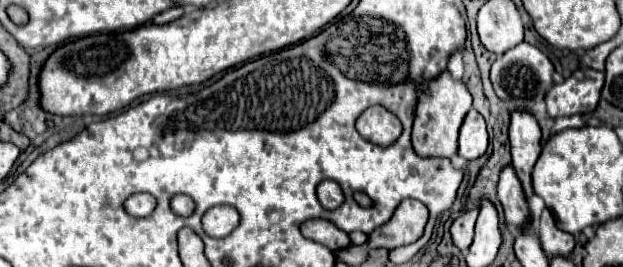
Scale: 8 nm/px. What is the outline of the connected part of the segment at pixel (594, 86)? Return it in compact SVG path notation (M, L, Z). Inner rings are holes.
M577 69L561 85L553 85L545 95L549 117L569 117L595 111L603 87L603 73L595 69Z

